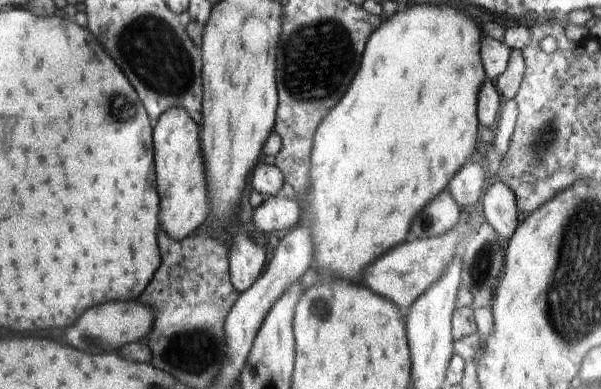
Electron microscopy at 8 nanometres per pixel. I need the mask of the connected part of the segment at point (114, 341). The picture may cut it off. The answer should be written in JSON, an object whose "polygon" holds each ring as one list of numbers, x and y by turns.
{"polygon":[[138,300,108,302,108,304,100,304,100,306,86,310,78,318,76,326,70,326,64,332,64,336,72,346,76,346,82,352,104,354,104,352,118,350,120,346,146,339,147,334,151,331,154,319,152,308]]}

